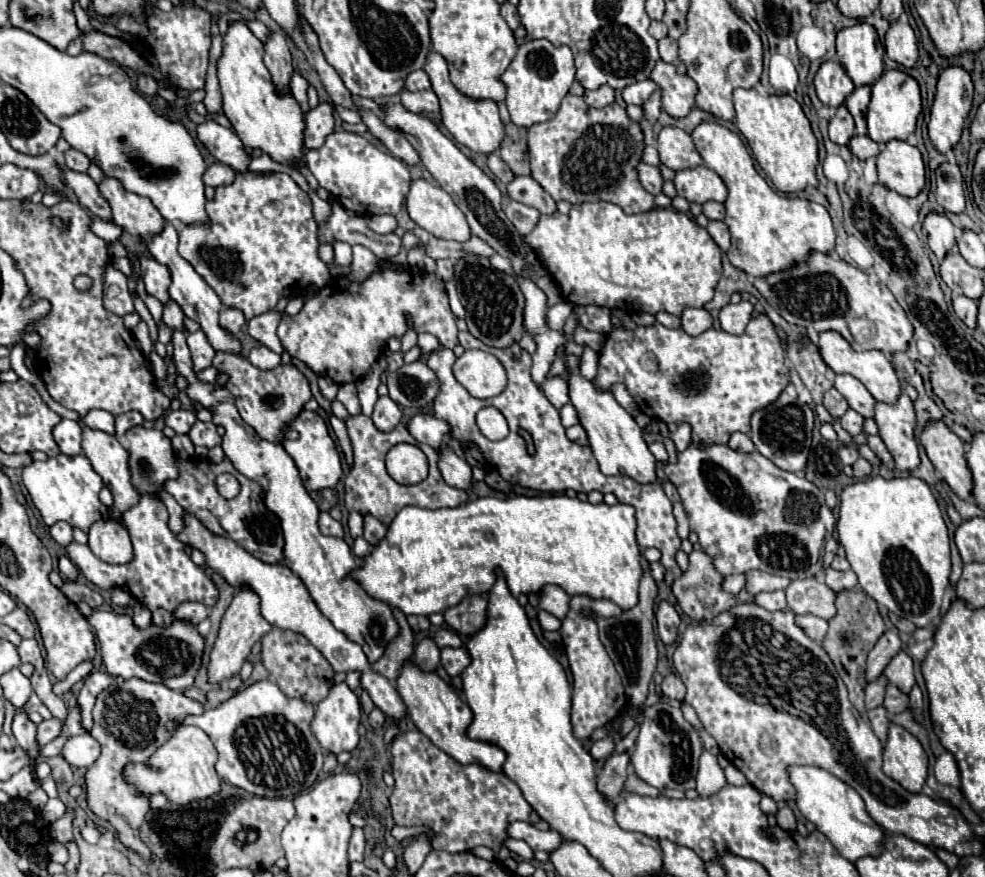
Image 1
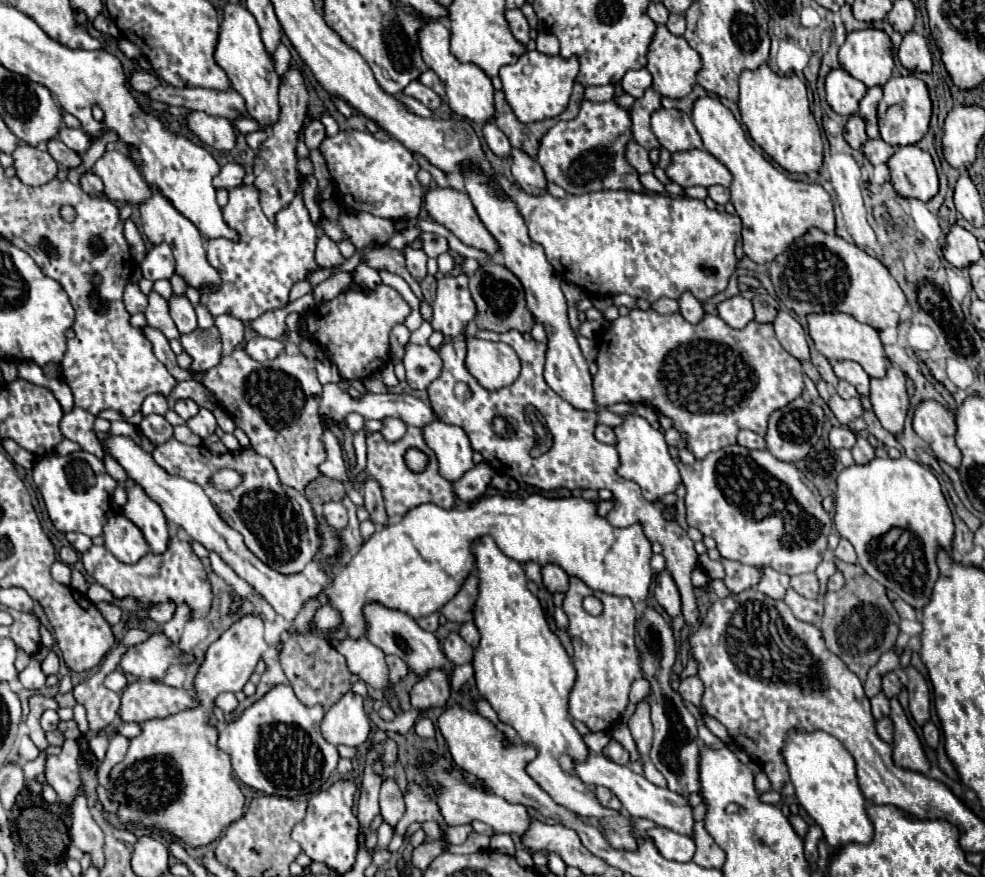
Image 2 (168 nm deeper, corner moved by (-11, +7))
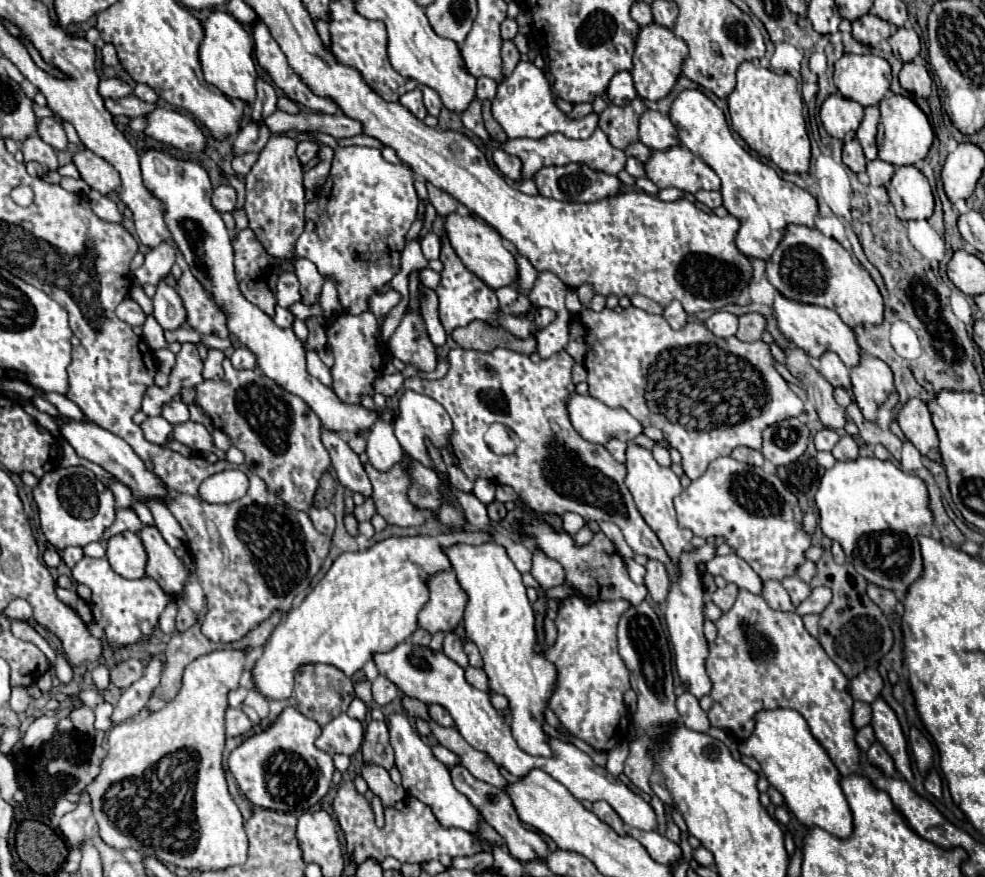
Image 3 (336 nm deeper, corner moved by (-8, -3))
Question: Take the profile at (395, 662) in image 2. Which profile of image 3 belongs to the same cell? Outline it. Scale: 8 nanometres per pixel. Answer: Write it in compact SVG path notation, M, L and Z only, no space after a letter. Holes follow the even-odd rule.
M379 675L375 681L373 681L373 699L379 703L379 705L387 705L391 703L395 697L397 697L399 689L389 681L385 679L383 675Z

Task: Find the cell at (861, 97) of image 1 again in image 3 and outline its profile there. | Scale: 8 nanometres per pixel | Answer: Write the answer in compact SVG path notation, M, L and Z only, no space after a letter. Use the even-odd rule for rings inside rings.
M877 105L865 107L865 117L857 129L857 139L859 139L867 159L877 159L877 145L875 145L877 121L879 121L879 107Z

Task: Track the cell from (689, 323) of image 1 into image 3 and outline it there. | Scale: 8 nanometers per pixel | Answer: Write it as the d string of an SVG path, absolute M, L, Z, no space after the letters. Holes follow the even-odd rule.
M671 301L671 303L665 307L663 317L669 321L669 325L671 325L673 329L681 329L681 327L687 323L687 313L685 313L685 309L681 307L679 301Z

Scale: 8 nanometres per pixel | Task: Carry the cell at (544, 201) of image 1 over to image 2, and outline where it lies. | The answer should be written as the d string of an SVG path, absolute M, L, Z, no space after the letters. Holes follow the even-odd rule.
M512 149L510 153L512 161L512 175L514 181L526 191L526 193L544 193L546 191L546 177L544 171L540 169L538 161L524 153L522 149Z

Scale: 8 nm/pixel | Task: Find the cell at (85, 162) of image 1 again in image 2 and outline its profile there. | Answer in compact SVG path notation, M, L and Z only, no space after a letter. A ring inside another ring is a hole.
M62 125L58 129L58 137L66 147L70 147L76 153L84 153L90 147L90 141L88 141L88 137L86 137L86 133L82 129L72 129L72 127Z

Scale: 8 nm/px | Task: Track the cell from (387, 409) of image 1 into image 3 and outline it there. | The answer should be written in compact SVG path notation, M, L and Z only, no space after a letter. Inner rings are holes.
M375 423L367 435L367 455L375 469L387 471L403 457L403 449L393 435L391 423Z

